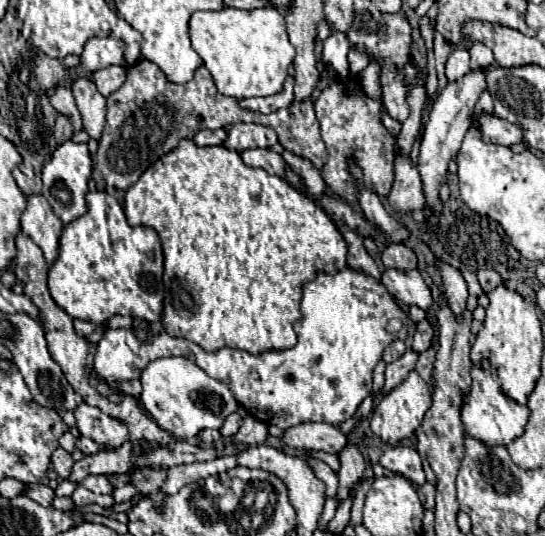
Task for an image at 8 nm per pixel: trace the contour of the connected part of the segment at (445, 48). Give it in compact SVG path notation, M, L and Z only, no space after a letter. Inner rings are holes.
M435 31L435 49L433 49L433 53L435 53L435 63L437 63L437 75L439 75L439 89L437 89L437 93L435 93L435 97L433 97L433 101L437 99L437 95L439 95L439 91L447 85L447 77L445 77L445 61L447 61L447 57L449 57L449 53L451 53L451 45Z

